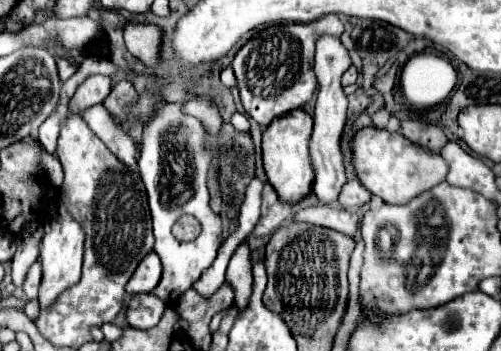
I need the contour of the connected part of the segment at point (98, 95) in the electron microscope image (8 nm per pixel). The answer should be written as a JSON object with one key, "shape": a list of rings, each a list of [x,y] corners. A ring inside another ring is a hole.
{"shape":[[[103,75],[88,77],[77,87],[73,97],[69,99],[69,115],[81,115],[85,109],[99,105],[111,91],[111,79]]]}

